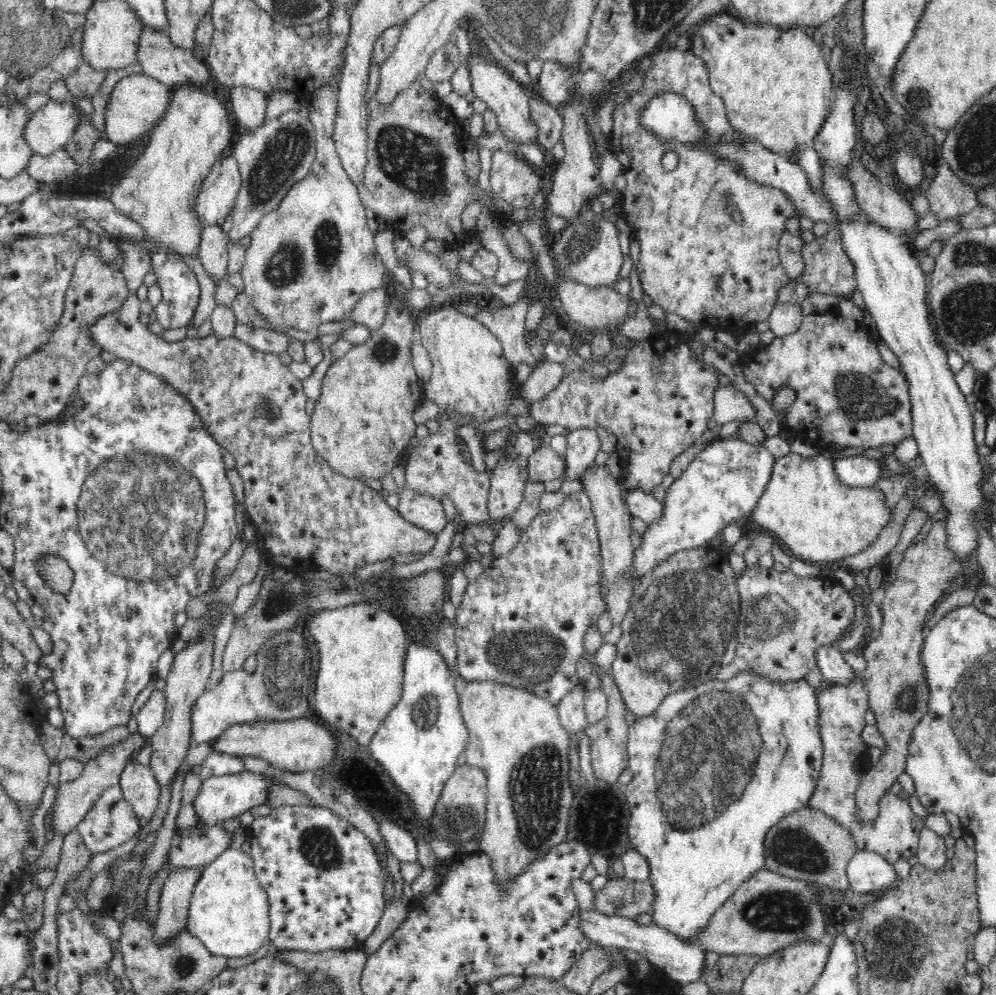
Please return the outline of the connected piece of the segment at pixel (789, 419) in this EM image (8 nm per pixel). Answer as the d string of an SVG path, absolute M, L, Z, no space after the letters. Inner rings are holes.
M841 314L830 315L804 315L800 328L788 336L769 336L762 348L750 354L744 354L739 361L740 365L744 367L743 373L746 380L752 384L754 390L762 398L765 398L770 405L772 405L772 398L774 394L785 386L795 392L794 402L786 409L786 412L779 417L782 424L790 426L792 433L800 440L806 442L816 442L823 440L827 443L838 443L842 447L858 447L866 449L879 449L882 443L896 445L904 439L910 438L913 432L913 421L911 413L910 393L908 393L908 381L906 377L888 364L878 351L877 340L870 335L870 329L864 322L854 321L853 319L842 317Z

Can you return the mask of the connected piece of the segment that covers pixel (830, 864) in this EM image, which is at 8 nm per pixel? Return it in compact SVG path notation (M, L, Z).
M807 806L784 816L776 826L772 826L764 836L764 848L768 870L796 880L818 882L836 890L849 888L846 868L860 849L849 830L819 809Z

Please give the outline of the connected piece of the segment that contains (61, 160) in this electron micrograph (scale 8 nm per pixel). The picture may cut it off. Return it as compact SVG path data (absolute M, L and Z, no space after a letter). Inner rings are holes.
M62 148L46 156L33 153L26 169L43 185L46 182L58 183L78 173L80 168L74 157Z

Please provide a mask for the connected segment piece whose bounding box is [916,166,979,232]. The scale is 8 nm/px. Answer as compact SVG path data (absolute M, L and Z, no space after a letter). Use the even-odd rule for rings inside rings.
M940 166L936 178L923 193L928 198L930 211L926 217L918 220L918 231L932 229L946 218L968 214L979 205L974 189L964 184L950 170L949 166Z

